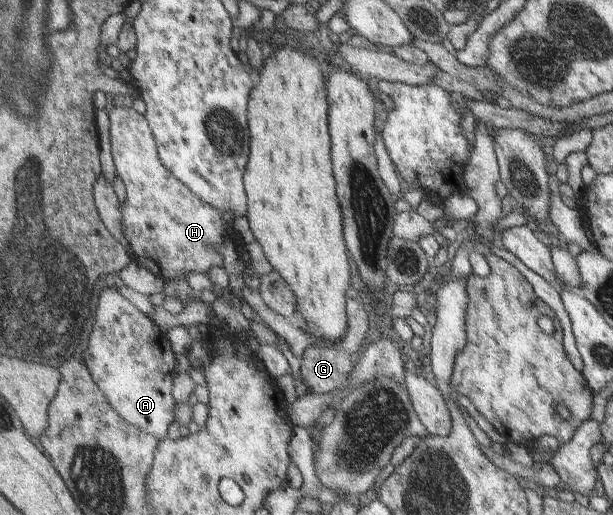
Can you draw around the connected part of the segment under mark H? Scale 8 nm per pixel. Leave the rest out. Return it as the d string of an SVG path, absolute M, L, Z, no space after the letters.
M121 105L110 110L108 116L111 155L113 158L115 174L121 178L125 188L125 197L123 198L121 205L119 205L121 216L121 236L127 242L131 256L134 258L134 262L138 266L143 266L146 270L148 270L148 272L151 272L154 276L157 276L158 282L163 282L162 286L164 287L168 280L180 280L184 275L190 274L190 272L200 272L200 274L206 275L210 267L222 267L222 242L226 242L227 235L234 241L234 243L237 243L238 246L240 246L240 250L244 248L244 244L241 244L238 238L234 235L234 231L231 227L232 222L229 224L229 230L224 229L224 226L222 226L222 213L219 210L216 210L213 206L210 206L210 203L204 202L201 198L198 198L198 195L195 195L193 191L185 185L185 183L182 183L179 179L174 178L174 175L170 174L170 171L166 170L166 167L163 166L162 162L160 162L157 154L157 139L153 137L152 128L149 126L146 115L144 116L144 114L138 114L138 112L132 109L132 107L123 107Z

